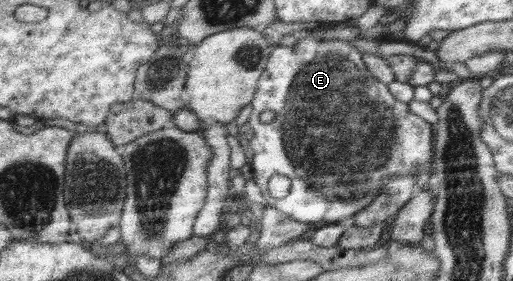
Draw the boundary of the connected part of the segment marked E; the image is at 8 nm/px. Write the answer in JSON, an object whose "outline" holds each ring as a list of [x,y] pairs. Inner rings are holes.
{"outline":[[[338,22],[322,23],[318,28],[310,31],[304,31],[297,35],[295,40],[296,45],[293,47],[282,46],[280,43],[270,55],[270,62],[263,71],[263,77],[259,79],[259,89],[256,90],[255,98],[252,100],[252,112],[247,121],[247,129],[249,136],[245,140],[246,148],[249,152],[249,163],[253,173],[253,180],[260,187],[262,197],[266,199],[267,205],[275,207],[296,221],[302,223],[313,223],[322,221],[322,223],[336,224],[345,223],[359,213],[369,204],[374,201],[374,198],[379,194],[380,187],[387,183],[387,180],[396,175],[407,175],[413,173],[415,175],[415,183],[417,185],[428,185],[430,179],[430,163],[432,163],[432,127],[430,123],[426,123],[424,119],[414,115],[410,111],[407,103],[397,100],[390,92],[390,88],[383,81],[376,79],[372,73],[368,72],[367,65],[362,63],[362,53],[355,47],[351,46],[349,41],[344,39],[328,39],[328,37],[318,37],[316,31],[330,31],[327,28],[328,24],[337,24]],[[264,111],[274,111],[275,117],[270,123],[260,122],[260,115]],[[272,175],[285,175],[290,180],[290,191],[286,197],[274,199],[268,193],[268,180]]]}

